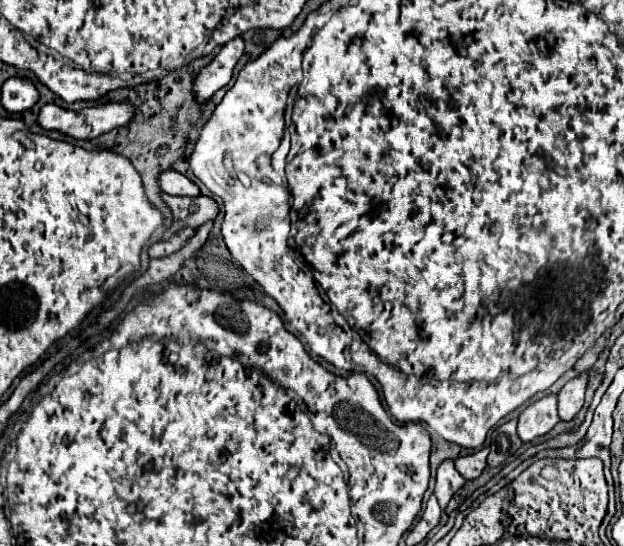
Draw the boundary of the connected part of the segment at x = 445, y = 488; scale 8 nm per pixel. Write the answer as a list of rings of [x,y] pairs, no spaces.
[[[443,461],[437,469],[437,483],[435,483],[435,495],[441,501],[443,509],[447,507],[449,499],[453,497],[453,493],[465,483],[465,479],[461,477],[461,473],[457,473],[455,463],[453,461]]]

